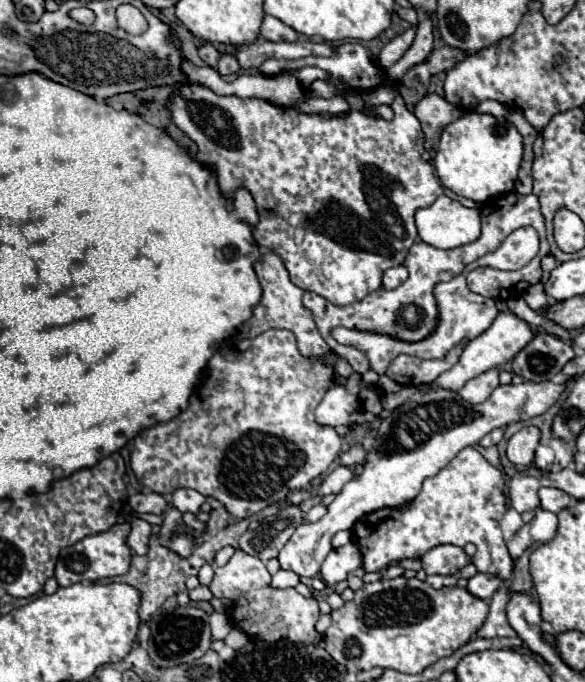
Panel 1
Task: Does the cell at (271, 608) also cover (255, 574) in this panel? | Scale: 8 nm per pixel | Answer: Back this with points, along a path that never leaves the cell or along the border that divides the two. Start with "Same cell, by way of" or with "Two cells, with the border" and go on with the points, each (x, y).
Same cell, by way of (260, 596)

